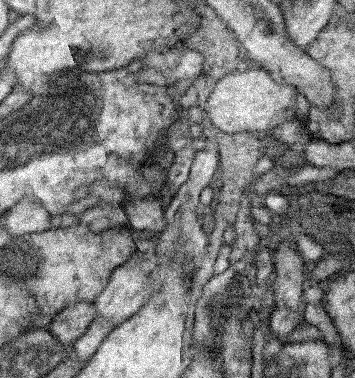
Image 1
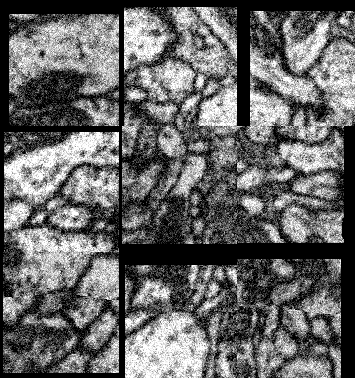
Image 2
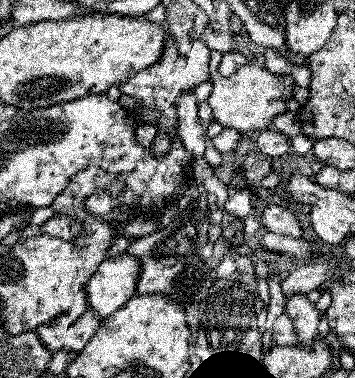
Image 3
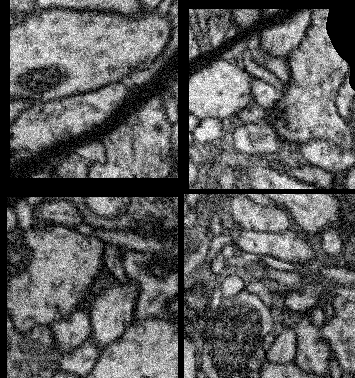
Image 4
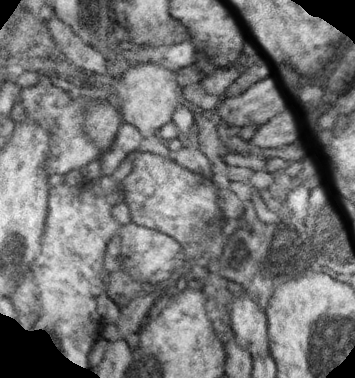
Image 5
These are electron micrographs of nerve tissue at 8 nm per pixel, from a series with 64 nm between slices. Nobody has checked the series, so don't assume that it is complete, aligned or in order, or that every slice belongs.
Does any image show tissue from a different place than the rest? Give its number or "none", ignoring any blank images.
none

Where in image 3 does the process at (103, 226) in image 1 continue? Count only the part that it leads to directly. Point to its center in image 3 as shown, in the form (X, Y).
(61, 226)

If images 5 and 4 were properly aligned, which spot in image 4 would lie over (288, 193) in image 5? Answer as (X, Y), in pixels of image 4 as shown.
(232, 276)

